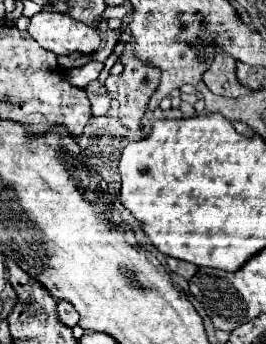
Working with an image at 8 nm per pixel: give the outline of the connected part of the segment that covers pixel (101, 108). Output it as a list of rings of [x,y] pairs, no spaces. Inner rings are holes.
[[[89,93],[89,101],[93,107],[93,115],[105,115],[111,103],[109,95],[101,95],[101,93]]]

